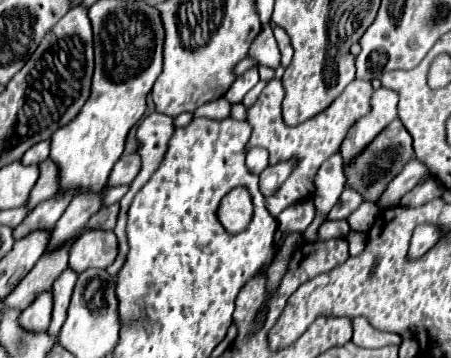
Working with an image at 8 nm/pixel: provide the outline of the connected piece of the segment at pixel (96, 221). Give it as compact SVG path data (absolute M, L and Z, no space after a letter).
M119 204L105 206L105 210L101 208L97 214L91 216L91 220L85 224L85 230L93 230L93 228L113 230L117 224L117 214L119 214Z

